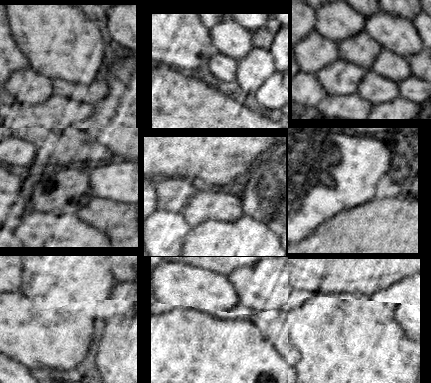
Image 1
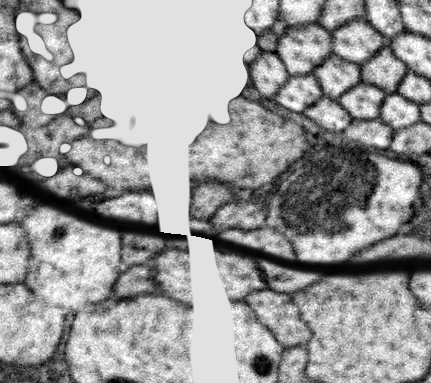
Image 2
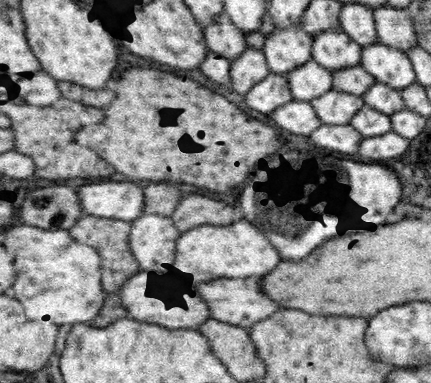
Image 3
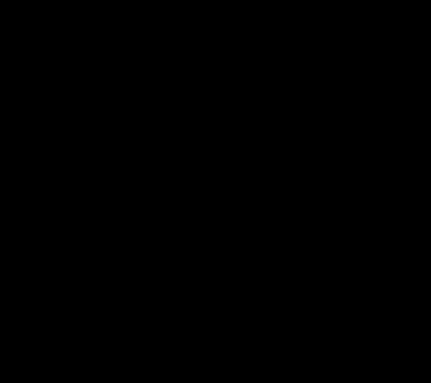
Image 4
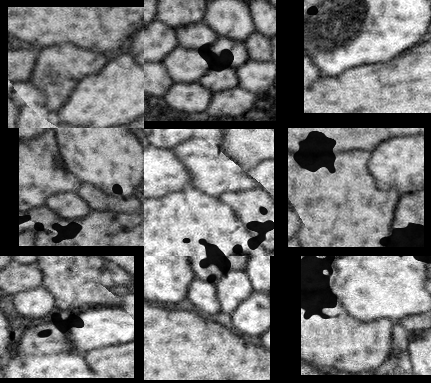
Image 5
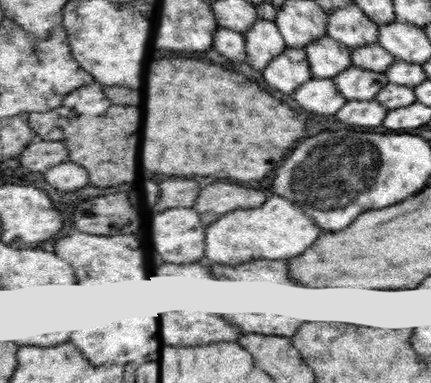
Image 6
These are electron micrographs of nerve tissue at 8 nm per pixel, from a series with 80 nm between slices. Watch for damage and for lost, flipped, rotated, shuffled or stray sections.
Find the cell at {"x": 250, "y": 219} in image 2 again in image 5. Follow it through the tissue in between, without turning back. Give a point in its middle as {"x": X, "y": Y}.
{"x": 59, "y": 69}

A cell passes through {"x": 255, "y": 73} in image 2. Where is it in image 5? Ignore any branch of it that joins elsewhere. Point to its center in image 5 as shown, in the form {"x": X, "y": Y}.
{"x": 234, "y": 286}

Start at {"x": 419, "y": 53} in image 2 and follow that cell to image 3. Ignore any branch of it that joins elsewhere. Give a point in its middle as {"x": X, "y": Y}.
{"x": 391, "y": 67}

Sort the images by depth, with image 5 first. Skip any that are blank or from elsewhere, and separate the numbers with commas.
5, 6, 3, 1, 2

